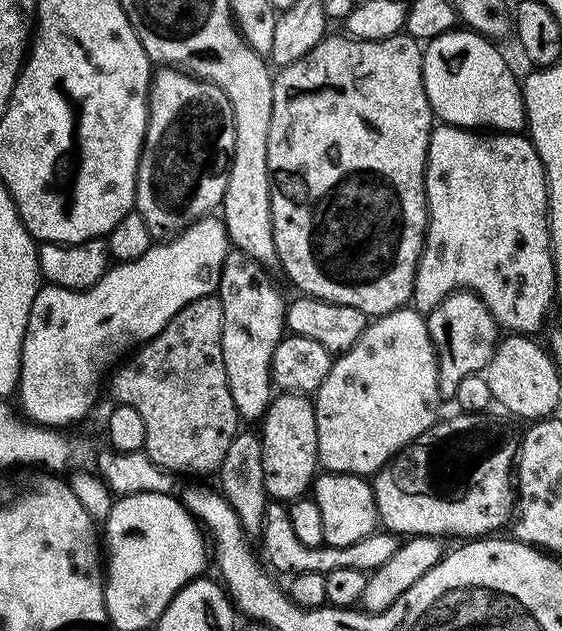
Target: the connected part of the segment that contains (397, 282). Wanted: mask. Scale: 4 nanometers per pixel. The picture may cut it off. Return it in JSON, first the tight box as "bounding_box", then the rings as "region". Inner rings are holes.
{"bounding_box":[268,34,436,318],"region":[[[326,34],[298,61],[283,67],[274,76],[272,122],[268,130],[268,170],[277,263],[282,264],[287,278],[299,288],[299,293],[344,306],[356,306],[356,310],[363,312],[367,318],[383,316],[411,303],[422,244],[426,240],[426,159],[430,132],[436,127],[436,117],[424,86],[423,51],[419,41],[405,34],[383,40],[355,40],[345,34]]]}

